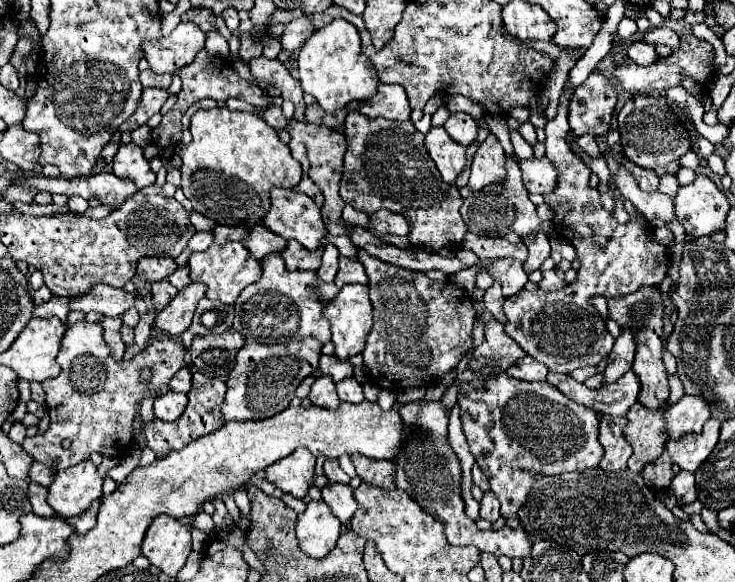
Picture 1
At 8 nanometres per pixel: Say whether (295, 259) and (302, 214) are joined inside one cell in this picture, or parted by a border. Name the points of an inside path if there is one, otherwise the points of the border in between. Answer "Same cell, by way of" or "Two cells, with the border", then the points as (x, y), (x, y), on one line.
Two cells, with the border (288, 240), (296, 239), (301, 245), (304, 245), (311, 251), (316, 251), (320, 244), (323, 243)

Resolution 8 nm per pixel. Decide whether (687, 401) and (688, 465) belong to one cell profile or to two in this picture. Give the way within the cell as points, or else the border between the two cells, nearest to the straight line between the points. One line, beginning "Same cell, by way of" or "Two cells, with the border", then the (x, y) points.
Two cells, with the border (667, 441), (676, 441), (688, 434), (701, 433), (706, 422), (711, 418)

